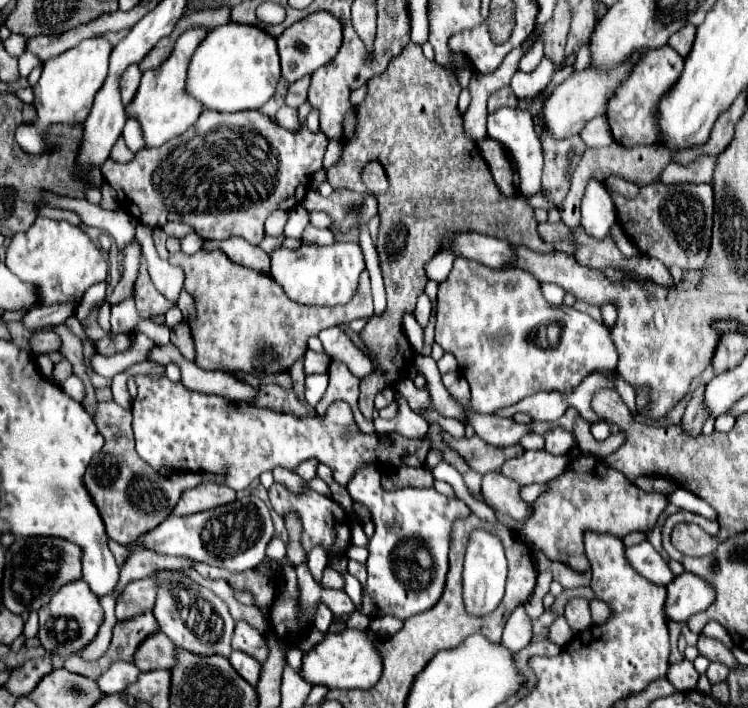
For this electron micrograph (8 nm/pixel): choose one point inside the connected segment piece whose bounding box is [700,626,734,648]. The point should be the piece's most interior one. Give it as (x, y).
(718, 632)

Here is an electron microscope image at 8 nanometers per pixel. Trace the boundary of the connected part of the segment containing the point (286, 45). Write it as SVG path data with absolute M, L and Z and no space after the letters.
M328 12L310 14L308 18L290 26L278 38L278 52L280 52L280 60L282 60L282 78L286 82L296 82L296 80L316 72L318 68L328 64L338 54L340 46L342 46L342 24L338 24L338 20L334 16L330 16Z

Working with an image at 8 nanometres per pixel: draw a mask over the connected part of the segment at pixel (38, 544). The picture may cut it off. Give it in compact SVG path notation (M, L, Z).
M18 538L6 552L4 568L4 606L14 614L40 610L56 590L82 578L82 548L64 538Z

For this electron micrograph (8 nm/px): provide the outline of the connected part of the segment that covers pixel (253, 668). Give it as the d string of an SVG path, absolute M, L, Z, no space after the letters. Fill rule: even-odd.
M232 650L232 654L230 654L228 660L230 660L232 668L234 668L248 684L252 684L252 686L258 684L260 668L262 668L262 664L260 664L258 660L254 660L252 656L246 656L244 652L238 652L238 650Z

